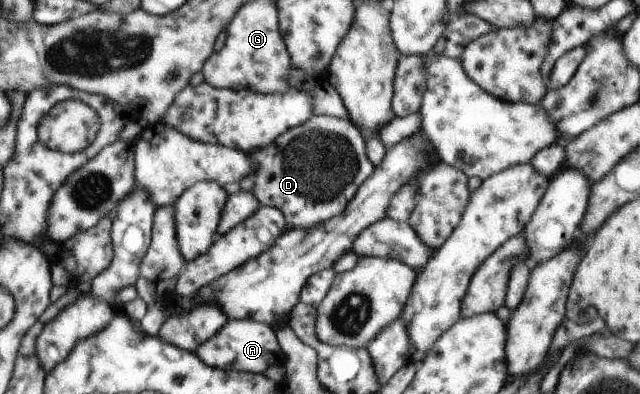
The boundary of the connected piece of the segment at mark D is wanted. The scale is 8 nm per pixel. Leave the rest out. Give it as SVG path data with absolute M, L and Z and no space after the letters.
M328 115L314 116L304 124L278 136L274 144L248 155L255 164L252 194L261 205L276 207L286 219L287 226L310 228L340 215L354 198L359 186L372 174L375 166L367 157L365 138L350 120Z

